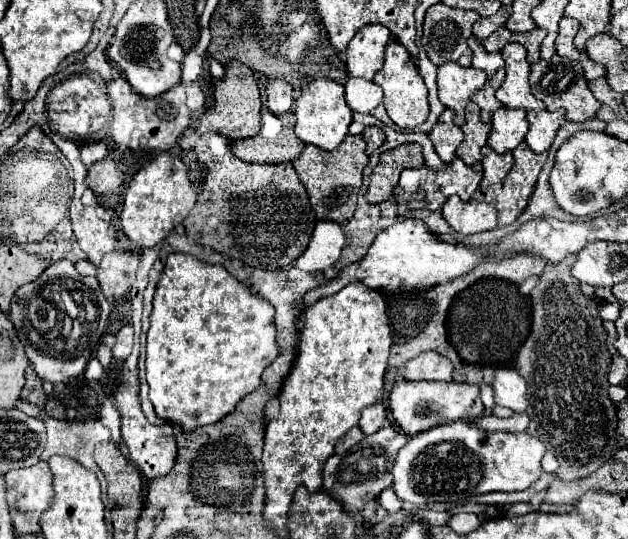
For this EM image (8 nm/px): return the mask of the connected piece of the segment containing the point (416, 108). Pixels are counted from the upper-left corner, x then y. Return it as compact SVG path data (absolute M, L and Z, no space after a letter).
M389 42L385 48L385 64L383 68L375 74L373 82L383 88L383 106L389 114L389 118L403 130L411 130L427 120L429 114L429 104L427 104L427 86L423 82L421 72L417 70L411 54L399 44L399 42Z

